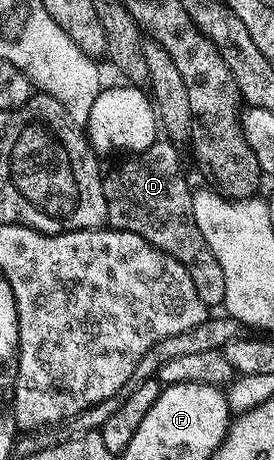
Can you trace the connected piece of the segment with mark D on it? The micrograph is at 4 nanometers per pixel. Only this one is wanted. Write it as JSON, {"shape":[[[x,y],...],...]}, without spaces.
{"shape":[[[158,140],[150,144],[150,148],[129,157],[132,159],[117,170],[103,175],[107,225],[114,230],[134,232],[154,248],[178,260],[178,264],[190,272],[190,280],[194,280],[194,289],[202,304],[220,308],[226,296],[226,276],[222,276],[222,264],[218,264],[218,256],[214,256],[212,246],[206,244],[206,236],[194,220],[194,190],[184,179],[180,154],[175,149],[179,150],[171,141]]]}

